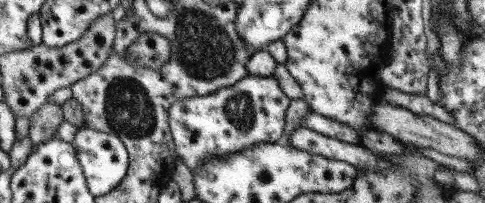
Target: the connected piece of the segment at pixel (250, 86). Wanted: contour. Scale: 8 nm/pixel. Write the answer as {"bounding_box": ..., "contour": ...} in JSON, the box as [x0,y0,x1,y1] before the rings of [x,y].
{"bounding_box":[168,76,289,173],"contour":[[[271,76],[239,79],[209,95],[185,97],[169,106],[168,123],[175,152],[191,173],[207,156],[219,156],[254,147],[255,143],[282,141],[285,109],[289,98]]]}

